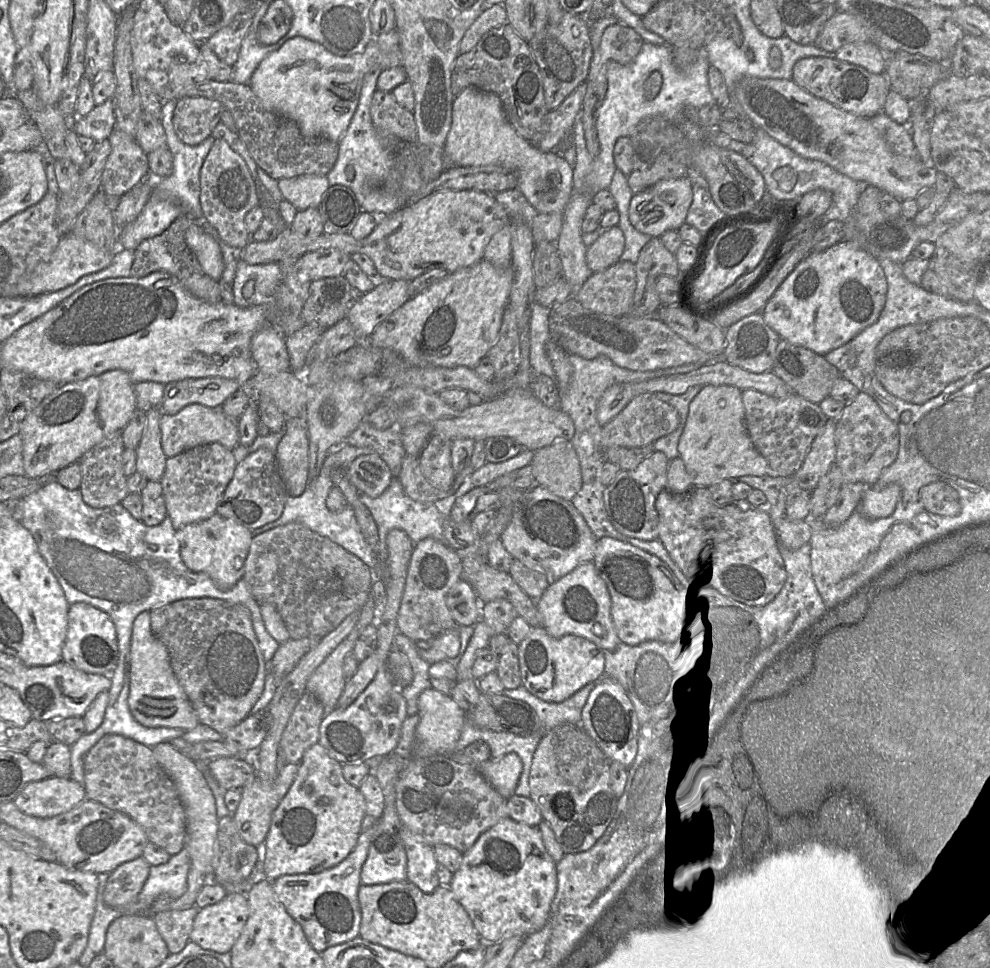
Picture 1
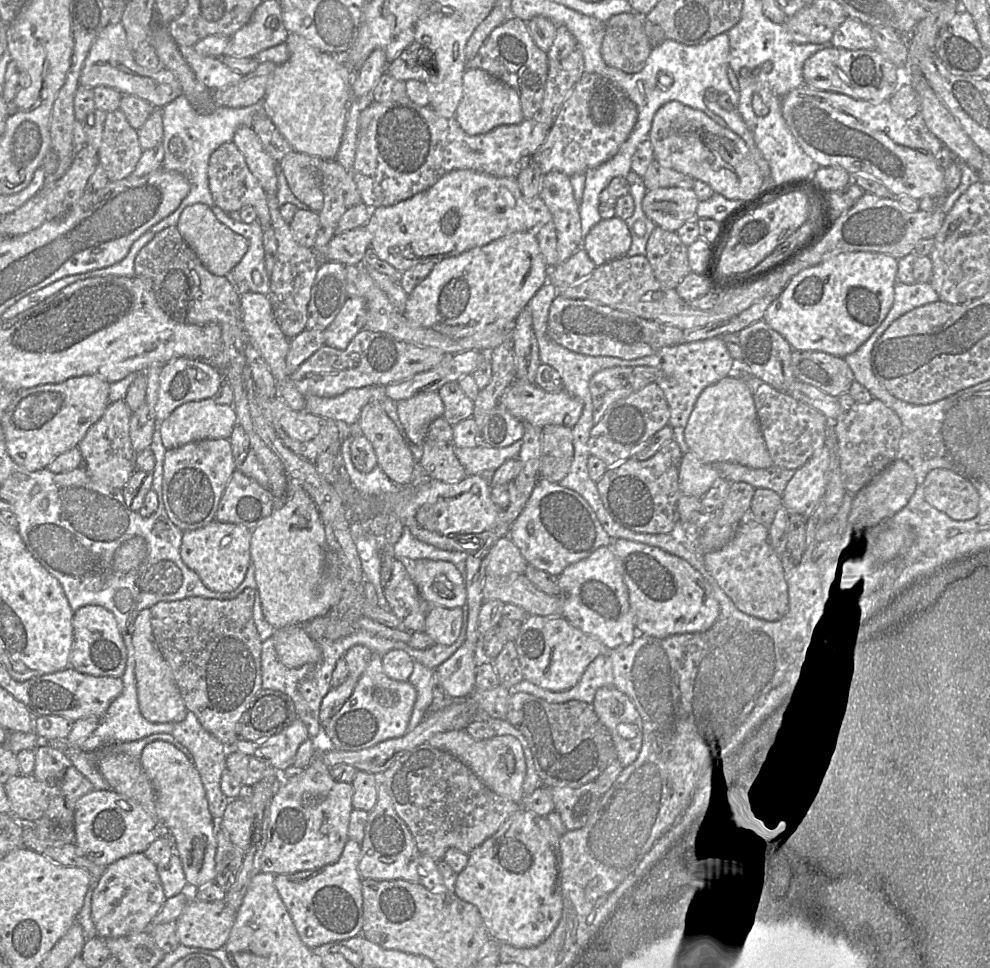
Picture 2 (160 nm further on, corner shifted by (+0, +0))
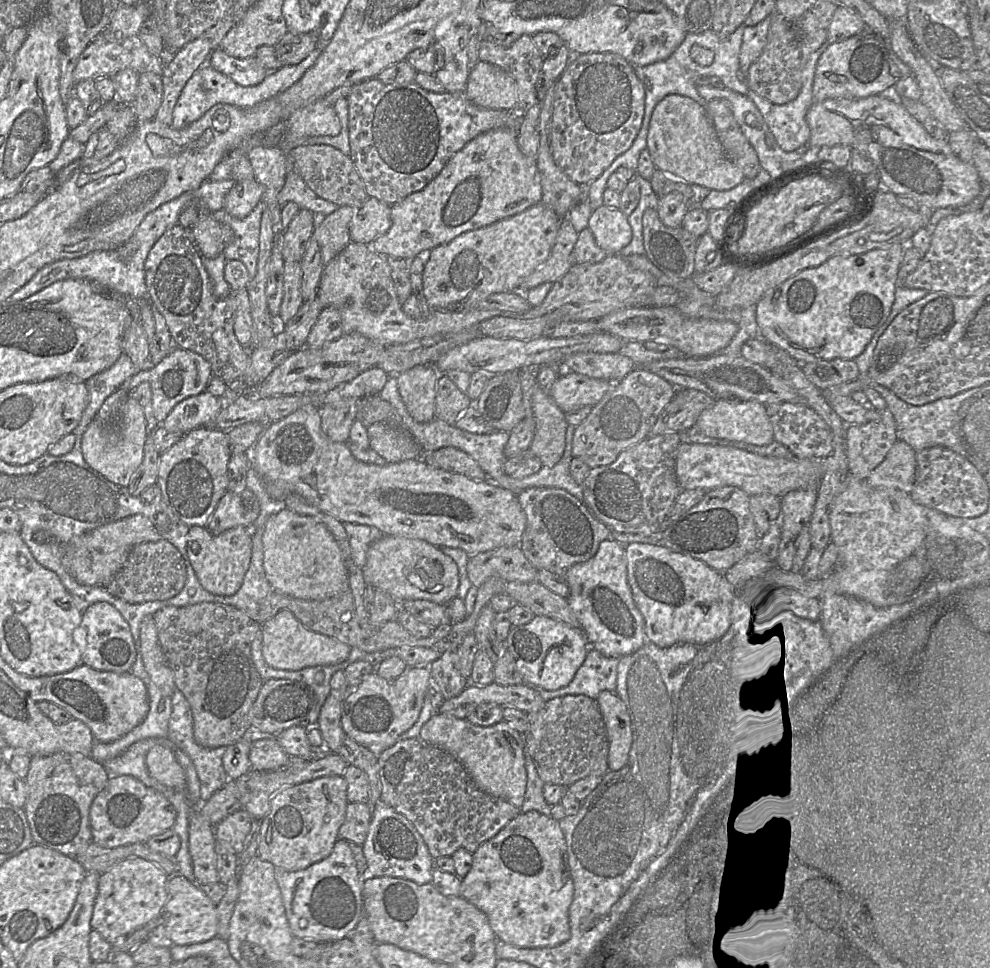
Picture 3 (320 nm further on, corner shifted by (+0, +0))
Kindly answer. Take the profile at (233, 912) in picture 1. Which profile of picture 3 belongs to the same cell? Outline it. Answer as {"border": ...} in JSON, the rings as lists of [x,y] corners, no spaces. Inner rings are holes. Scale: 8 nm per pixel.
{"border":[[[177,872],[169,877],[167,890],[167,901],[160,915],[160,923],[164,926],[173,945],[202,943],[217,937],[217,905],[199,888]]]}

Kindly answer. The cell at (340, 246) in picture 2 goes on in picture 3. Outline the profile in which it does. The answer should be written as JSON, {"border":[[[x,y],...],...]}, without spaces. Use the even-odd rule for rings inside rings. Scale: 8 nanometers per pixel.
{"border":[[[368,197],[363,206],[356,209],[349,225],[351,242],[368,245],[385,234],[391,226],[390,207],[374,197]]]}

